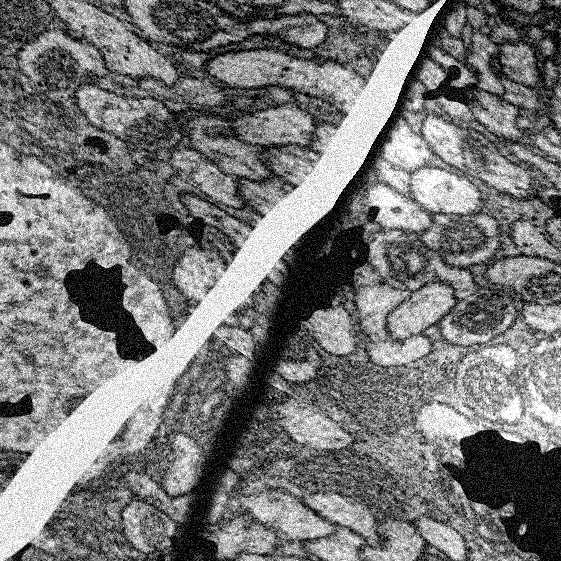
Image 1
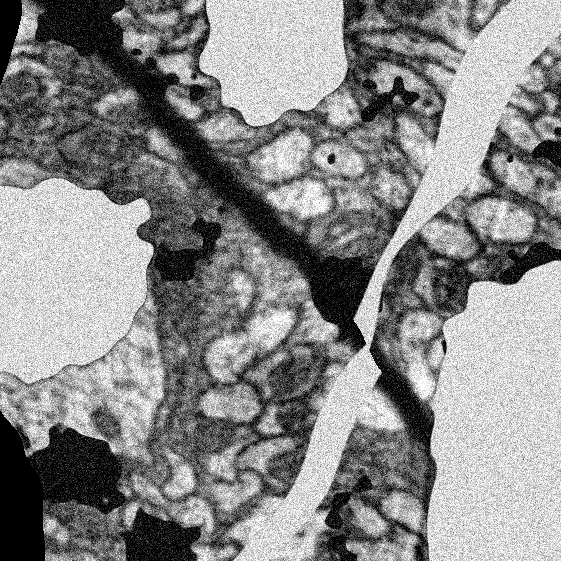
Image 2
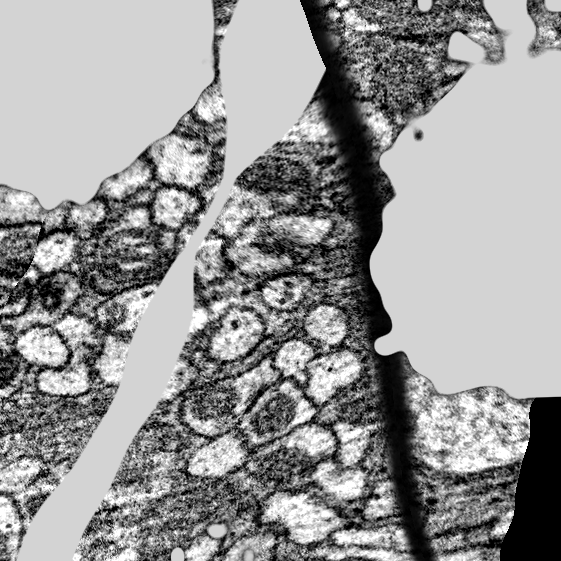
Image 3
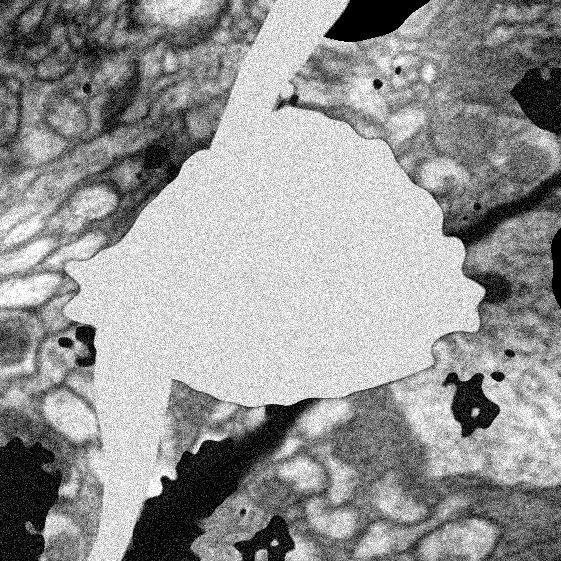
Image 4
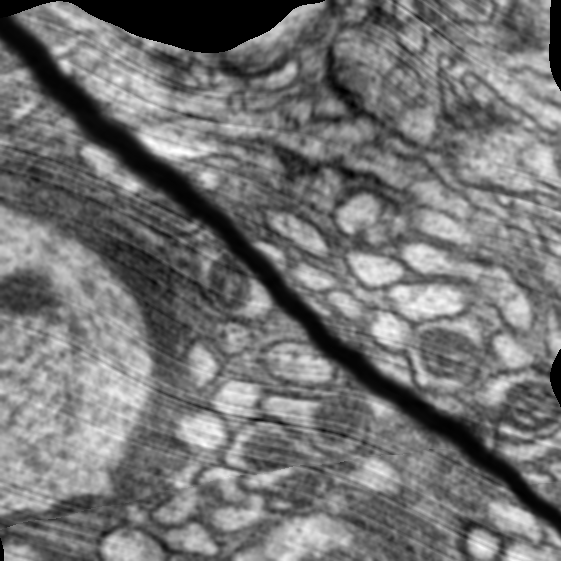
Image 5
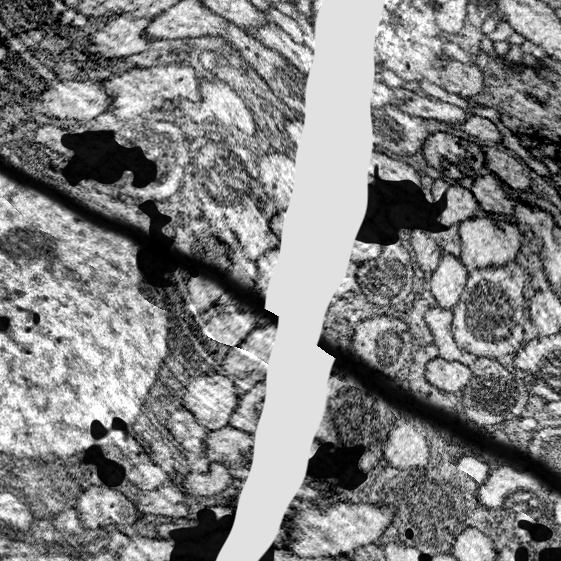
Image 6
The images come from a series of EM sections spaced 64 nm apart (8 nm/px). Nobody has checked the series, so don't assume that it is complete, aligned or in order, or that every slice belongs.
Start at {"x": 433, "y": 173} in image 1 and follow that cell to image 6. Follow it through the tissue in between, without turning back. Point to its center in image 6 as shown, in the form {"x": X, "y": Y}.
{"x": 479, "y": 241}

